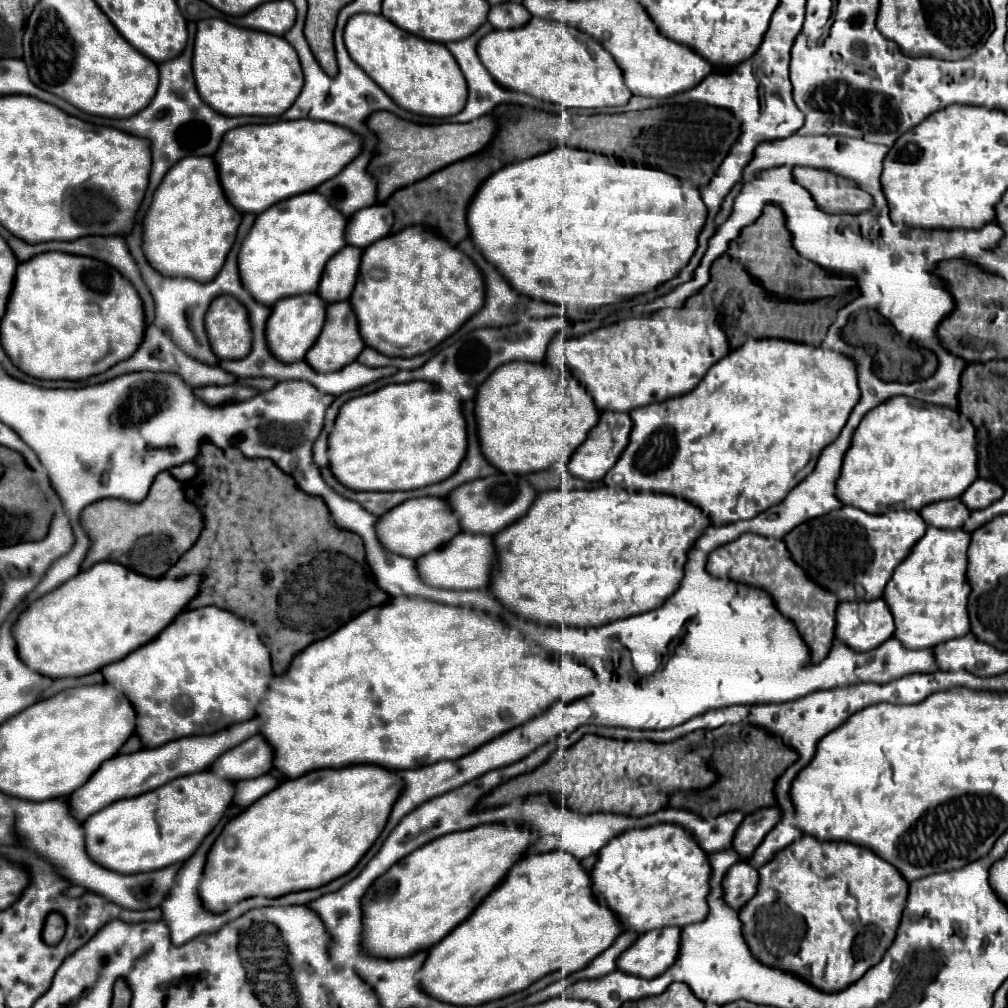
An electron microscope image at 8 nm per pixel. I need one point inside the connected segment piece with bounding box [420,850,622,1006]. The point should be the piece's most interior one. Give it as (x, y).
(545, 912)

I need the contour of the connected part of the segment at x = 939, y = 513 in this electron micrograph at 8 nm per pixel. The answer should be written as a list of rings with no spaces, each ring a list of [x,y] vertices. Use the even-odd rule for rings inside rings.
[[[950,498],[950,500],[940,500],[940,502],[928,504],[926,508],[920,510],[920,514],[928,526],[958,528],[968,520],[970,510],[966,508],[966,504],[960,498]]]

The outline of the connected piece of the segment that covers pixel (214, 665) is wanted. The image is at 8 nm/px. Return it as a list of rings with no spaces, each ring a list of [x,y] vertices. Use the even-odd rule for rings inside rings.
[[[218,606],[196,608],[180,614],[156,640],[140,646],[126,658],[102,668],[104,680],[118,684],[138,714],[138,736],[148,748],[162,746],[192,734],[214,734],[230,724],[250,720],[264,698],[274,670],[268,646],[260,640],[260,630],[230,610]]]

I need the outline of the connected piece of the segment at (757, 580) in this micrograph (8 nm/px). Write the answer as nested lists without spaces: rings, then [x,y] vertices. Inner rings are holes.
[[[752,532],[742,534],[740,538],[716,548],[708,558],[708,572],[714,576],[726,576],[738,582],[748,582],[754,586],[760,586],[770,592],[770,596],[776,600],[776,606],[784,616],[794,620],[796,628],[800,630],[802,638],[812,650],[812,662],[822,662],[834,640],[834,624],[836,624],[836,608],[838,600],[832,596],[832,592],[824,592],[818,584],[812,584],[808,576],[804,576],[804,570],[788,556],[788,548],[784,548],[782,540],[776,538],[764,538]]]

